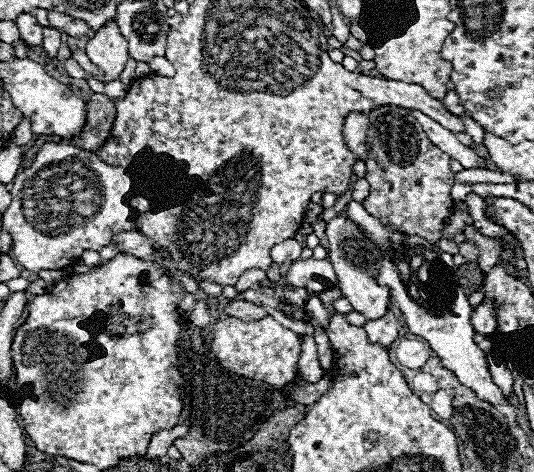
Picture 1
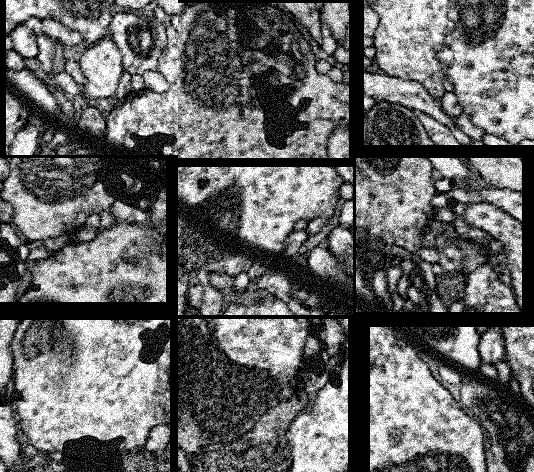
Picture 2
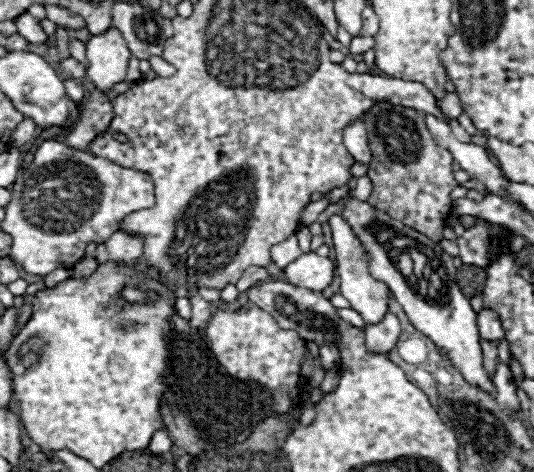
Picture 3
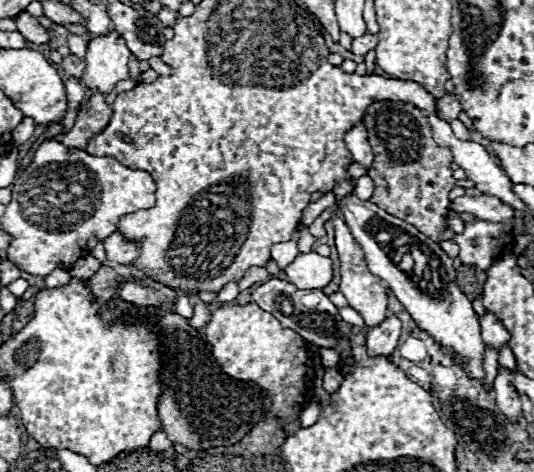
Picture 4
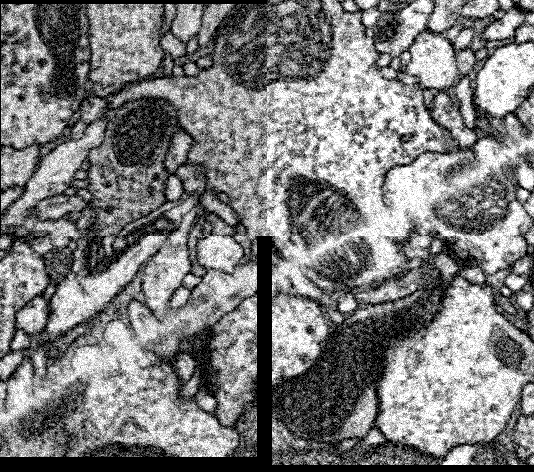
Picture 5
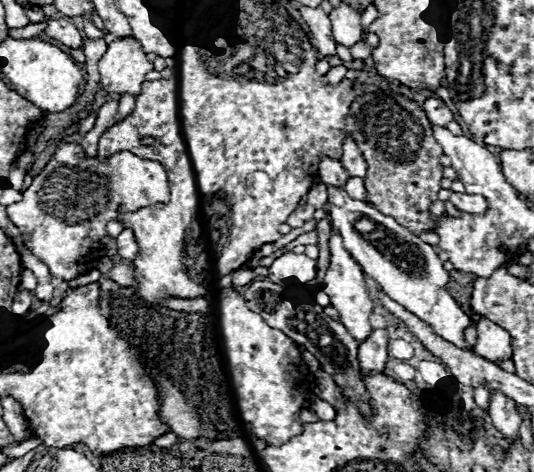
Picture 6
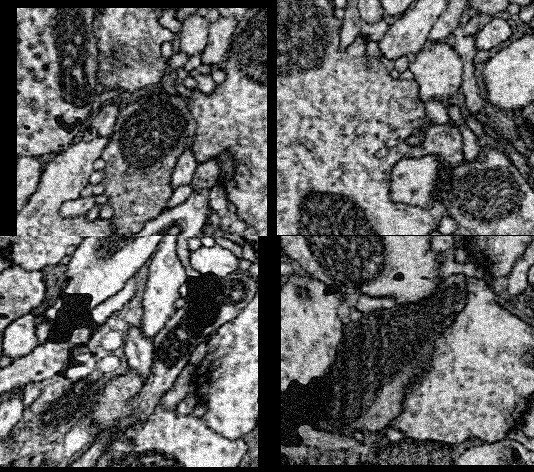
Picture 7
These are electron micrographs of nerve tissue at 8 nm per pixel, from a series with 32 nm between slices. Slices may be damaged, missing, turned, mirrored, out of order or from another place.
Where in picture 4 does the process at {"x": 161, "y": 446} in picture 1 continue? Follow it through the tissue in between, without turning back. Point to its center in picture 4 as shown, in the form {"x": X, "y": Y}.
{"x": 159, "y": 443}

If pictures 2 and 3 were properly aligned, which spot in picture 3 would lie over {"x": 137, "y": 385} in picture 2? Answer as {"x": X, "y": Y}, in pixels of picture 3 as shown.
{"x": 137, "y": 392}

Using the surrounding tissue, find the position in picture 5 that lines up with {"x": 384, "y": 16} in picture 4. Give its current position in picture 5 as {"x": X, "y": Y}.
{"x": 155, "y": 17}

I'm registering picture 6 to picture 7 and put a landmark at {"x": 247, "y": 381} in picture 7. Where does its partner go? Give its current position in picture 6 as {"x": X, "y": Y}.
{"x": 260, "y": 389}

